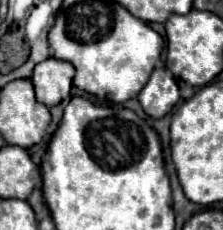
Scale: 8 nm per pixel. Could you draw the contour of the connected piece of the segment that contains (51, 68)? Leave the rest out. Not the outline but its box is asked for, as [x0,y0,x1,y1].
[32,58,74,106]

